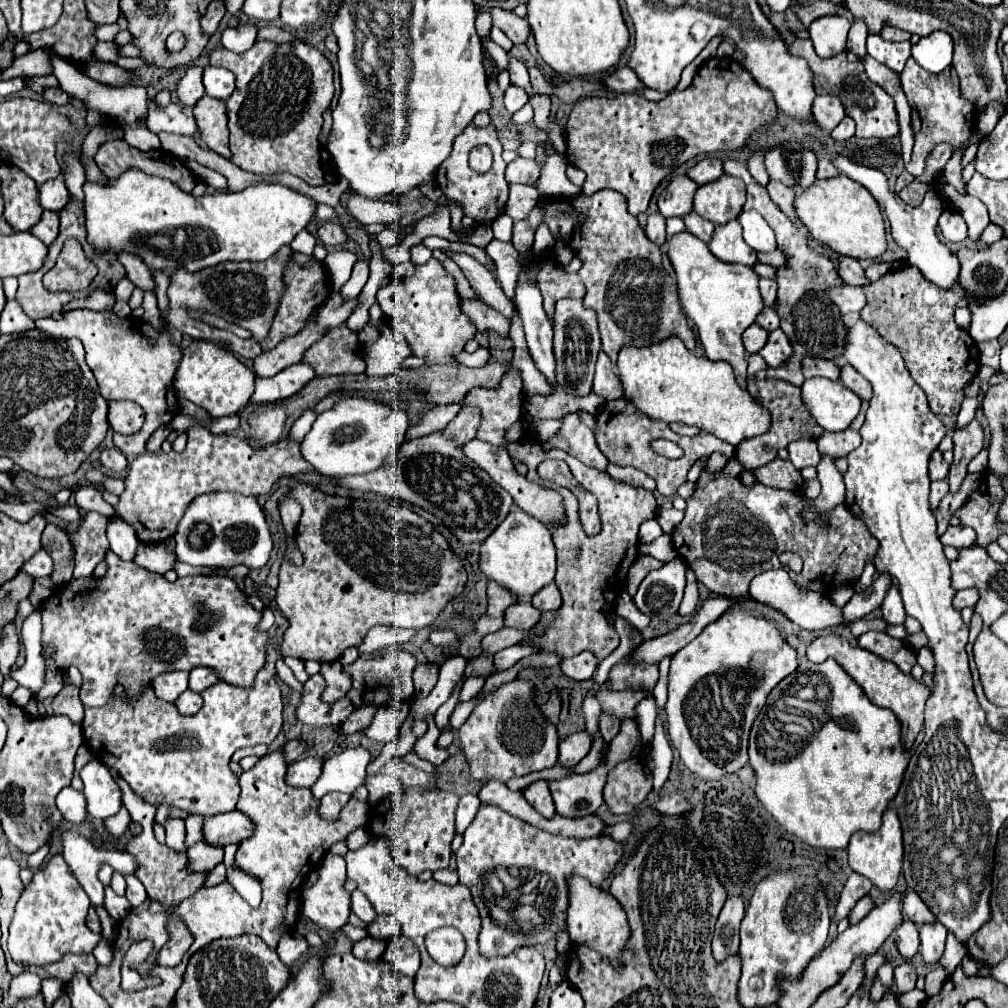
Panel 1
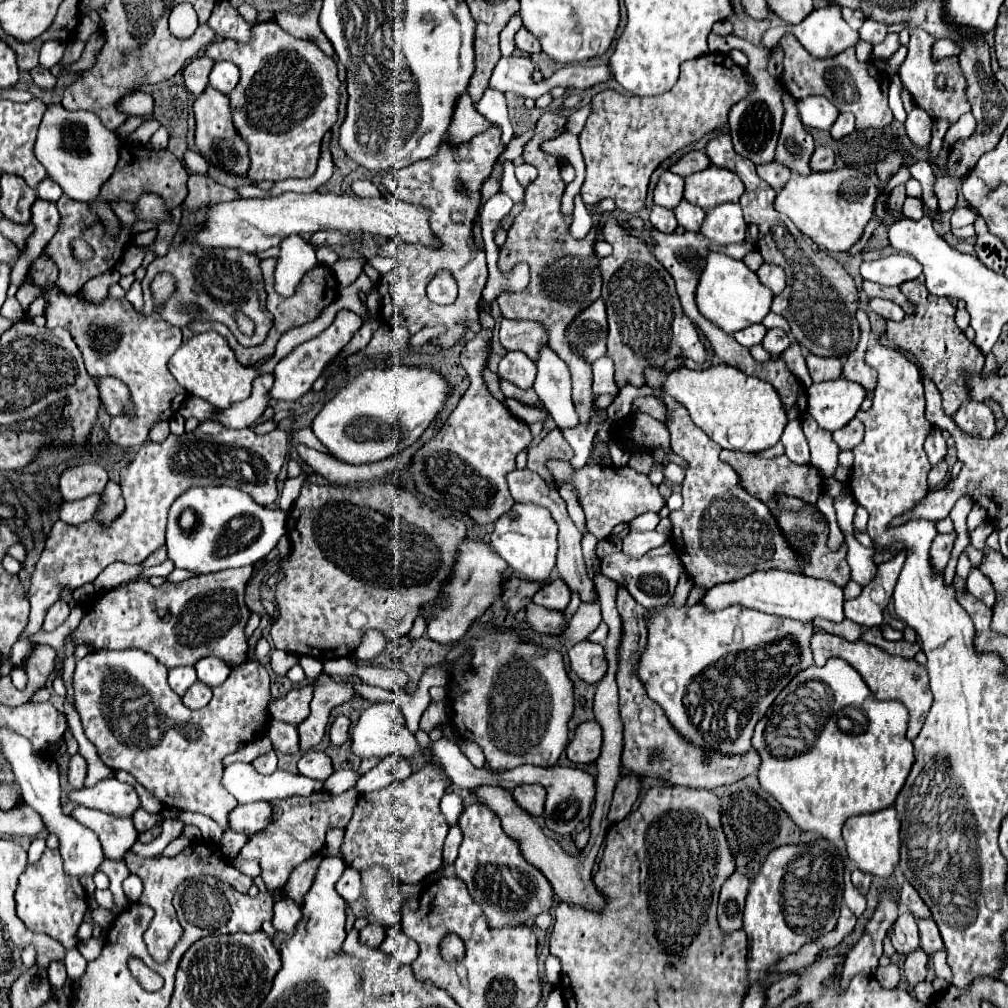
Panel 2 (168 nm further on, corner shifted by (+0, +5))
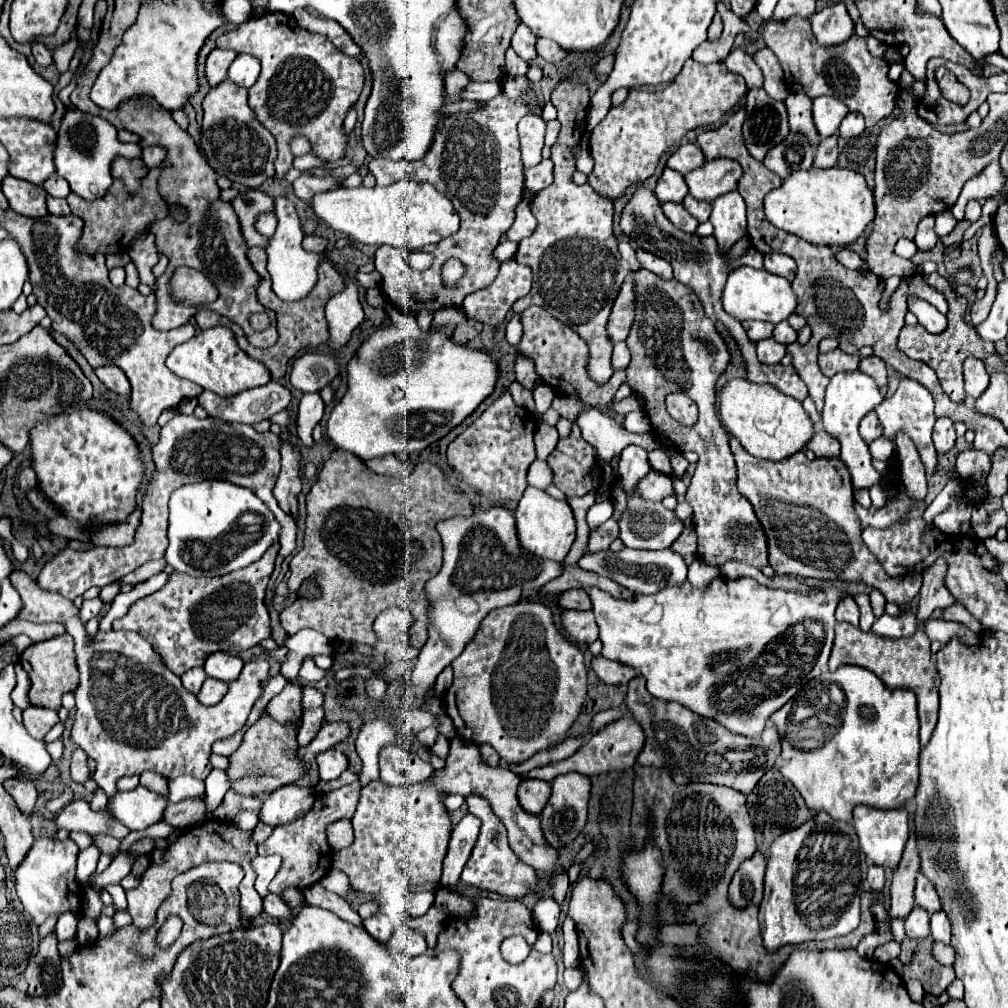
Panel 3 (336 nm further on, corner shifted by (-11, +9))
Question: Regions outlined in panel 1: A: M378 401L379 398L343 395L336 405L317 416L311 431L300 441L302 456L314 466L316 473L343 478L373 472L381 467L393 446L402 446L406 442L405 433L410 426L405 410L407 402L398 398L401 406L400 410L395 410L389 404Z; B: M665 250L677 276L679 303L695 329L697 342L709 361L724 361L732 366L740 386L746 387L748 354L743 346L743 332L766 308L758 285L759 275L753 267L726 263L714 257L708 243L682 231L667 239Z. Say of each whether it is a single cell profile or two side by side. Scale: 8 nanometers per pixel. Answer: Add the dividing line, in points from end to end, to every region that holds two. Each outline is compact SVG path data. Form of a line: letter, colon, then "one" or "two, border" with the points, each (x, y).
A: one
B: one

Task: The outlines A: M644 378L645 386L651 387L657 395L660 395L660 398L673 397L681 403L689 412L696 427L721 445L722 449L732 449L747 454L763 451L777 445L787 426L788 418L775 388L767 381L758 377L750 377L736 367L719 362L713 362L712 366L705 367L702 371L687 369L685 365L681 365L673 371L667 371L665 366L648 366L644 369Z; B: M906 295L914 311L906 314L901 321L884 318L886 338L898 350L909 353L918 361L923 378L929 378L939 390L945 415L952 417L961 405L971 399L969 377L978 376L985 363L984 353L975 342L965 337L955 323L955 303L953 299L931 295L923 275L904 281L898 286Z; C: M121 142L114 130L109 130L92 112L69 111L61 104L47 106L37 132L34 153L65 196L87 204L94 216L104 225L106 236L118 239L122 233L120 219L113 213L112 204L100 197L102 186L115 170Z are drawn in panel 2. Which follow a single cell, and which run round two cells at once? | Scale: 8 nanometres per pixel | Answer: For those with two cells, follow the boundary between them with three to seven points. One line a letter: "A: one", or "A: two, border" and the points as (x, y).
A: one
B: one
C: one

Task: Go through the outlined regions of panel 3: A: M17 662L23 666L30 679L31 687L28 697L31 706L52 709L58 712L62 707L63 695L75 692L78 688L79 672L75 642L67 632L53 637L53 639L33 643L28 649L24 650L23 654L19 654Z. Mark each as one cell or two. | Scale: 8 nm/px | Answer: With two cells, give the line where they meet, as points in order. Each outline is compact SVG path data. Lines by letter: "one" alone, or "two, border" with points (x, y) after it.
A: one

